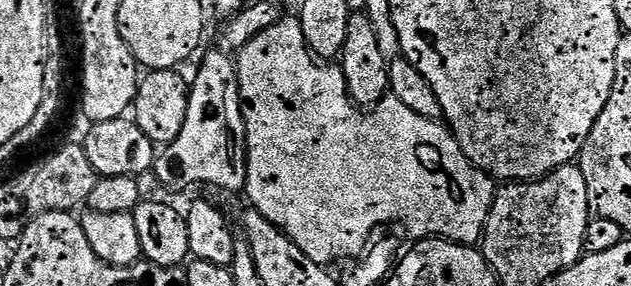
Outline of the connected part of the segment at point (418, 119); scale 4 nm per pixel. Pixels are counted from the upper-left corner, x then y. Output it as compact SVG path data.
M280 20L277 25L262 31L246 47L242 47L235 58L236 70L238 71L238 87L240 99L244 106L244 126L246 127L246 147L248 148L248 184L246 194L252 202L251 208L257 209L267 221L274 223L297 247L300 248L314 263L328 267L331 261L344 261L356 259L367 250L373 240L375 229L388 225L391 221L397 221L404 225L406 232L412 239L443 239L456 241L459 245L475 246L484 236L484 224L488 218L488 212L492 206L492 199L496 195L497 186L493 178L477 169L470 163L468 156L462 151L462 147L452 135L447 124L440 121L431 121L418 111L410 111L407 101L398 99L394 95L383 97L380 102L371 106L367 111L353 105L348 98L348 88L344 72L339 64L321 63L313 58L308 49L306 39L302 35L302 27L299 20Z

